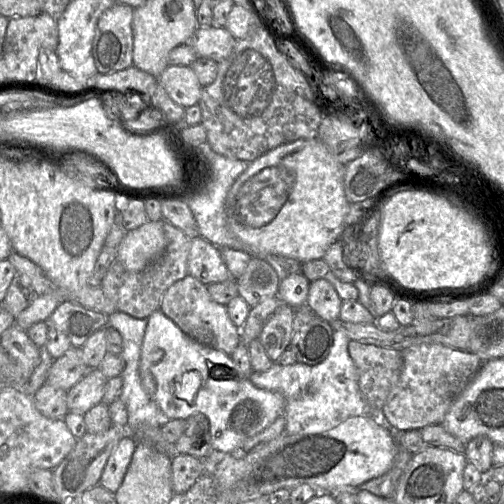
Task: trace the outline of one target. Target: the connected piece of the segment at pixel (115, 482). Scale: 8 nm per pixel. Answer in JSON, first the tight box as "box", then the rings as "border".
{"box":[99,433,136,493],"border":[[[129,433],[122,437],[104,466],[99,485],[111,493],[117,492],[124,480],[136,445],[135,438]]]}

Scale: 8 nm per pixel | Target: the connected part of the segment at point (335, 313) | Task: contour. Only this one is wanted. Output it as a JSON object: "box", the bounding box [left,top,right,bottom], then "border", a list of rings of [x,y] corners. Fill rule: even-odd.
{"box":[306,279,342,322],"border":[[[325,279],[310,282],[306,306],[326,322],[340,319],[342,300],[333,285]]]}

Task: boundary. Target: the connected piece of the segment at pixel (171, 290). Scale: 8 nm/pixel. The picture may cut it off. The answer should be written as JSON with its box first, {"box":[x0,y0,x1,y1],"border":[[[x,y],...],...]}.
{"box":[160,275,241,356],"border":[[[191,275],[172,284],[164,293],[160,310],[190,338],[231,356],[241,343],[240,328],[231,321],[225,305],[215,302],[207,286]]]}

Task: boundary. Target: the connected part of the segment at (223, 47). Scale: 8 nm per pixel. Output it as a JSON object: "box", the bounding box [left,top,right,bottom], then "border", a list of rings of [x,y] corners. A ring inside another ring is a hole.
{"box":[189,24,236,62],"border":[[[214,24],[198,26],[189,43],[199,57],[209,57],[216,62],[220,62],[230,55],[236,39],[225,27]]]}

